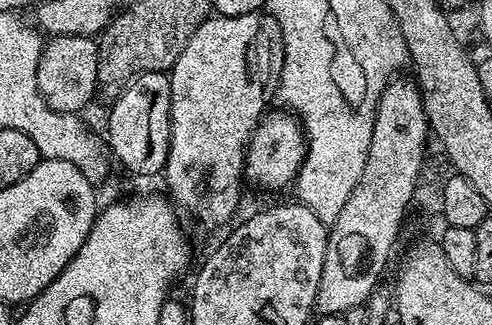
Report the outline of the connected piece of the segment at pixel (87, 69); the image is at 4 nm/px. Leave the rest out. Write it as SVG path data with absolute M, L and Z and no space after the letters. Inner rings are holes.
M52 37L38 59L38 91L44 102L59 113L79 114L97 96L98 44L91 37Z

